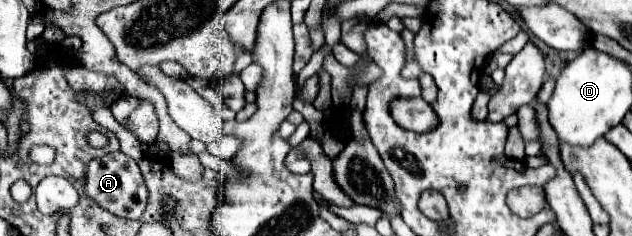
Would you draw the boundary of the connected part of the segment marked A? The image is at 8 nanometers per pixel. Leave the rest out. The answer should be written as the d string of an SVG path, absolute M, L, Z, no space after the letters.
M115 151L109 155L103 155L99 159L89 161L87 175L85 175L85 195L93 199L99 207L107 209L109 213L125 219L139 219L147 205L147 189L143 175L139 171L139 165L135 159L125 155L123 151Z

